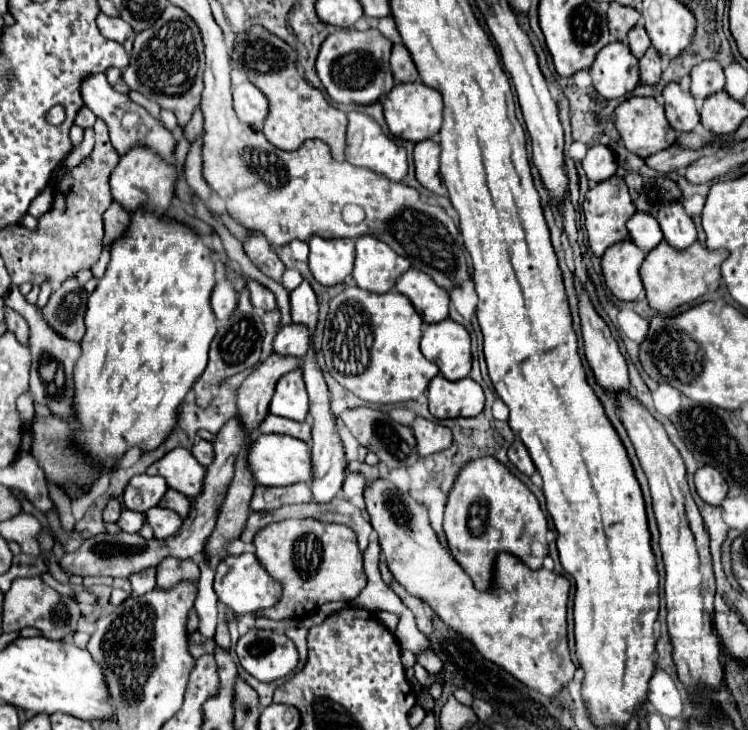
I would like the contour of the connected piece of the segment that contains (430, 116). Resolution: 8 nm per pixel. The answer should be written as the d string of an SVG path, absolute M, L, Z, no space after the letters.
M421 81L397 83L387 93L387 97L383 101L383 113L385 113L385 121L387 121L389 131L397 139L419 143L423 139L431 139L435 133L439 133L441 121L443 121L443 101L441 101L439 91L427 87Z

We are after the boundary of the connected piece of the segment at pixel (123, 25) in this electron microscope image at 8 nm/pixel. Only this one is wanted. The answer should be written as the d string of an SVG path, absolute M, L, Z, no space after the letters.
M99 13L99 17L97 17L97 27L103 37L117 41L117 43L125 43L125 39L129 39L133 35L133 27L127 21L111 19L103 13Z

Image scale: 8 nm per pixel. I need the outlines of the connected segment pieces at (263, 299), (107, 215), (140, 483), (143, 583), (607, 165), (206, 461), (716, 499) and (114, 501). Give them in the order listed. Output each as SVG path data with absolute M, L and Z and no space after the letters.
M245 279L245 285L247 285L247 291L249 291L249 297L251 297L251 303L255 307L263 307L265 311L271 311L277 307L277 301L275 301L275 295L263 287L261 283L253 281L253 279Z
M113 201L111 207L103 213L103 223L105 223L103 247L109 245L113 239L117 239L127 229L129 221L131 221L131 213L125 207L121 207L117 201Z
M147 473L135 475L123 493L123 503L127 509L145 513L147 509L155 507L161 501L165 491L167 483L163 477L151 477Z
M156 568L147 569L147 571L141 571L141 573L135 573L129 577L131 581L131 587L133 587L133 593L135 595L145 595L149 593L153 587L156 587Z
M593 145L587 155L583 157L583 169L587 173L587 179L593 183L599 183L603 179L609 179L617 171L617 161L615 153L609 147L603 145Z
M199 439L195 445L193 445L193 449L191 449L191 453L195 455L195 459L201 463L201 465L211 465L213 463L213 459L215 459L215 451L213 451L213 443L211 441L205 441L205 439Z
M705 465L695 473L695 489L705 503L721 505L727 495L727 481L715 467Z
M109 497L107 505L103 509L103 519L109 521L109 523L115 523L119 519L119 515L121 515L121 503L119 503L119 499L117 497Z

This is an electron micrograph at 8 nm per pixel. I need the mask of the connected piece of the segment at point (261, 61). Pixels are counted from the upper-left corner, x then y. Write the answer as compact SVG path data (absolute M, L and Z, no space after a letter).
M253 27L249 33L241 33L235 39L233 49L235 65L249 77L249 81L259 87L269 99L269 115L265 119L263 135L281 151L295 151L307 139L321 139L331 147L331 153L337 161L345 161L345 131L347 131L347 115L329 105L323 93L311 87L297 71L297 55L287 43L279 37L263 31L263 27Z

